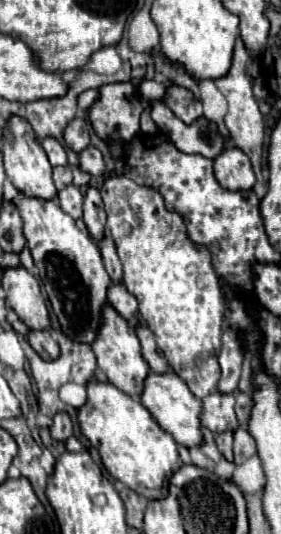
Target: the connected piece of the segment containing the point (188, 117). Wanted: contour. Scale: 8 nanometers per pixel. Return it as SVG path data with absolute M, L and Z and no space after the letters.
M178 85L166 87L166 95L164 95L162 103L166 103L172 109L172 113L178 119L182 119L184 123L192 123L198 117L202 117L202 103L200 103L200 99L196 99L184 87L178 87Z

